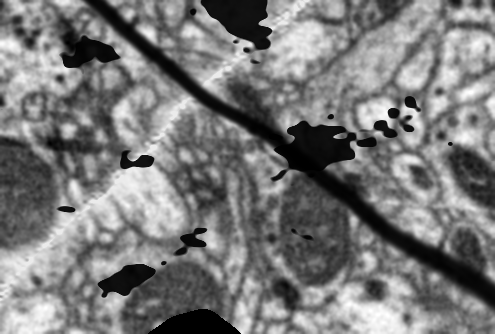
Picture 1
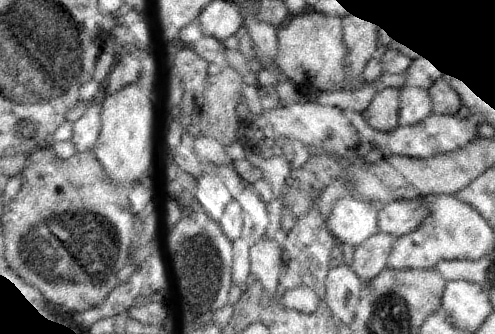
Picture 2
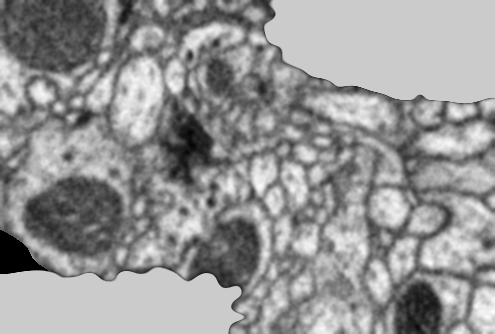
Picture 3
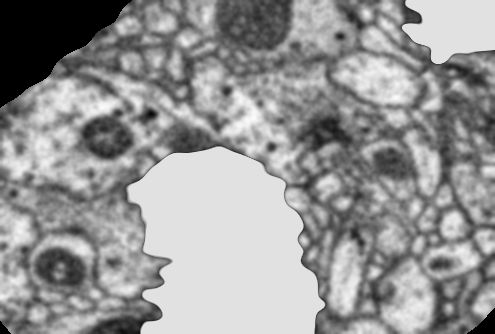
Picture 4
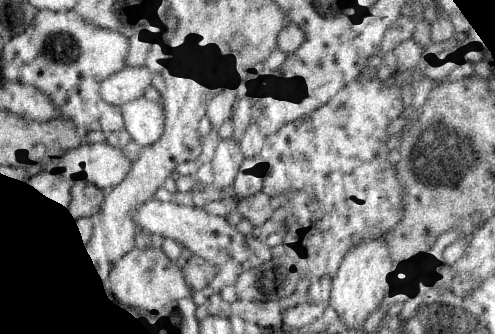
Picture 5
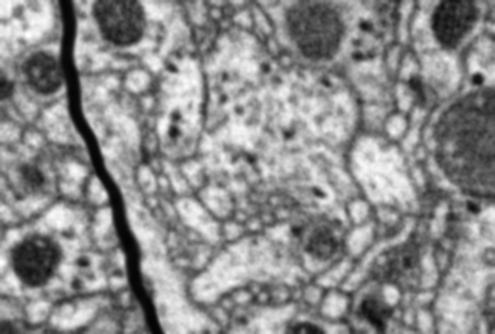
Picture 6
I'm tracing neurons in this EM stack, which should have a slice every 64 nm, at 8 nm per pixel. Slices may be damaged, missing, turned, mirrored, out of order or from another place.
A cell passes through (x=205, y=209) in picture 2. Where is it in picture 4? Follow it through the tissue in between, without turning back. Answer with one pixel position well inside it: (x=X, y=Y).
(x=299, y=199)

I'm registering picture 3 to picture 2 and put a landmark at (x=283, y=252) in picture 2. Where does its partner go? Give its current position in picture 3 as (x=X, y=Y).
(x=322, y=239)

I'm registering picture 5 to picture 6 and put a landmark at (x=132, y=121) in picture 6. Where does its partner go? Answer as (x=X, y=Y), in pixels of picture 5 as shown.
(x=252, y=60)

